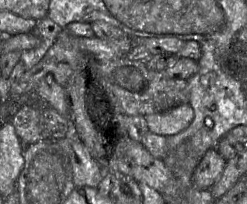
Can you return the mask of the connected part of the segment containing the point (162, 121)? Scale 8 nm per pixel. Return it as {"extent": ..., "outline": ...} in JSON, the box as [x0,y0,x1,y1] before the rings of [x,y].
{"extent":[145,103,194,136],"outline":[[[190,103],[145,116],[149,132],[161,136],[172,136],[184,131],[193,119],[194,110]]]}

